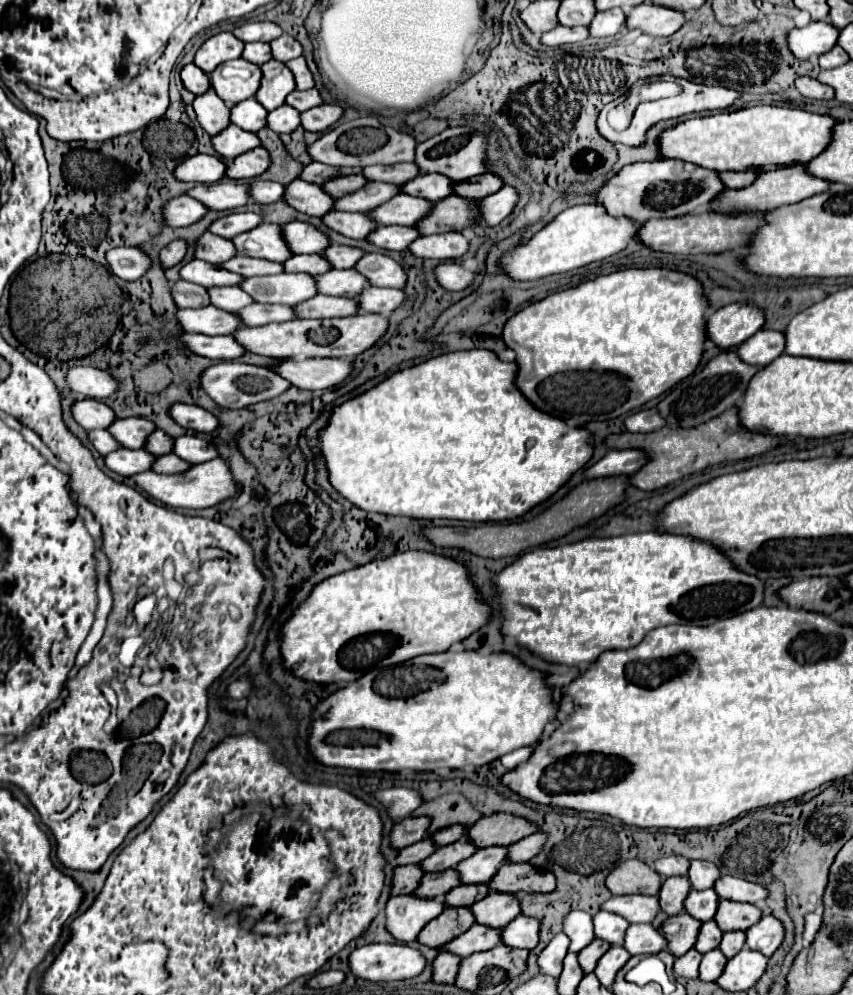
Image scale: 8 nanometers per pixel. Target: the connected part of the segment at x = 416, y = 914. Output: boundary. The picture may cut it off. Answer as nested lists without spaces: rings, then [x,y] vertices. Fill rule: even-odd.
[[[394,896],[386,904],[386,930],[402,944],[412,942],[418,932],[444,910],[440,898],[422,900],[414,896]]]

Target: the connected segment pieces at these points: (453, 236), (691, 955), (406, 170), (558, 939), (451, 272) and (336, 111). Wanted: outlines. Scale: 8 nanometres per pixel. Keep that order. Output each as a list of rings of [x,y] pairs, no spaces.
[[[462,232],[420,236],[408,246],[408,250],[418,258],[450,260],[462,256],[468,250],[468,238]]]
[[[688,950],[684,956],[674,960],[674,974],[684,978],[698,978],[698,966],[700,966],[702,954],[698,950]]]
[[[396,164],[396,166],[366,166],[362,168],[364,178],[370,182],[386,182],[386,184],[404,184],[410,178],[416,178],[420,170],[416,170],[416,164]]]
[[[556,934],[550,940],[550,944],[538,956],[540,972],[548,974],[552,978],[558,978],[560,970],[562,970],[562,960],[566,956],[566,950],[568,950],[568,938],[564,938],[564,934]]]
[[[456,262],[438,264],[434,268],[434,276],[436,276],[438,284],[446,290],[464,290],[474,280],[474,272],[468,272],[468,270],[460,268]]]
[[[320,104],[300,114],[300,124],[310,132],[326,132],[332,124],[336,124],[342,116],[342,108],[338,104]]]

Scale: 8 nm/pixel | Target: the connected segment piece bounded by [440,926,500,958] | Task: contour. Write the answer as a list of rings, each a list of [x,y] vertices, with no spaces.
[[[472,926],[468,932],[456,936],[448,944],[444,944],[440,950],[456,954],[460,958],[466,958],[476,952],[484,952],[500,944],[500,930],[488,930],[486,926]]]

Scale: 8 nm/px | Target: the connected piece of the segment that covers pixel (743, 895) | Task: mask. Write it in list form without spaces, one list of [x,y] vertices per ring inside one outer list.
[[[722,876],[714,882],[714,892],[722,900],[734,900],[734,902],[748,902],[754,906],[760,906],[766,898],[766,890],[760,884],[746,882],[736,876]]]

